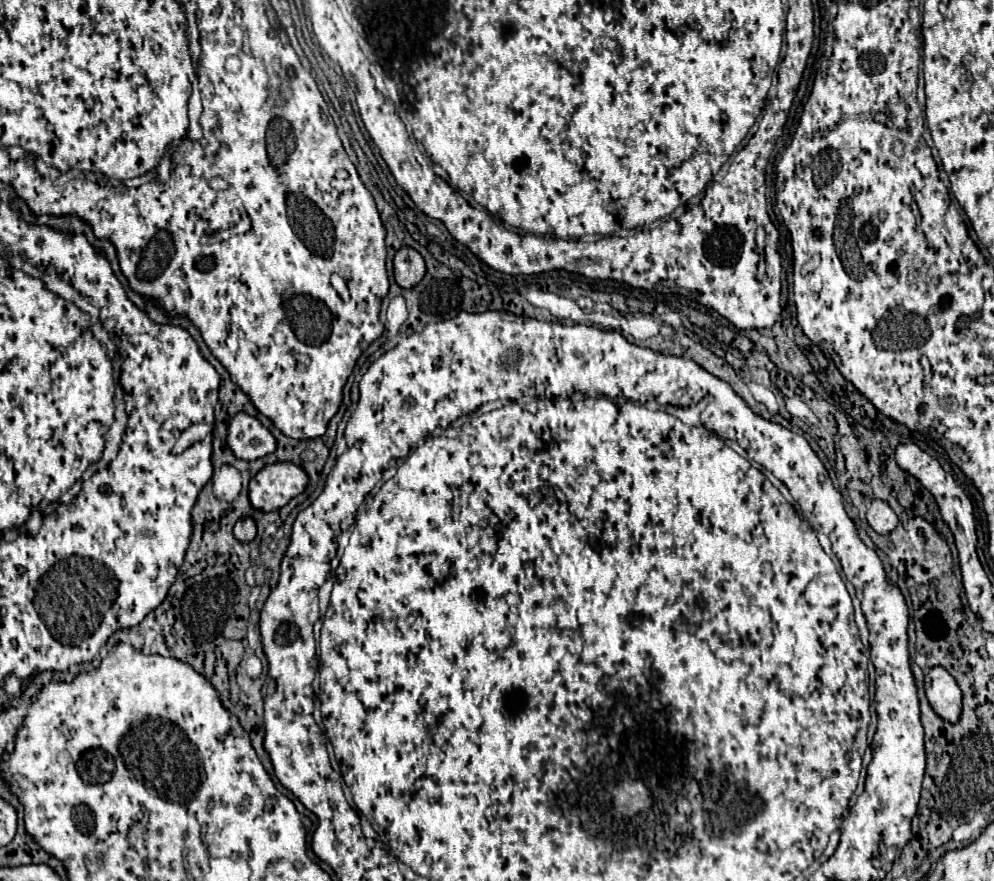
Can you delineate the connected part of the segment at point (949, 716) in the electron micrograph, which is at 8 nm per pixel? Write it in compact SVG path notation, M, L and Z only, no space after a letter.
M930 668L924 680L924 690L932 710L946 722L958 722L962 714L962 692L956 680L942 668Z

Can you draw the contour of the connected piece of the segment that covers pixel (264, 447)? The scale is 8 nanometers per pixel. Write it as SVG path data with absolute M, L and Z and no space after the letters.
M238 412L228 426L228 446L242 460L256 460L276 450L276 438L254 416Z

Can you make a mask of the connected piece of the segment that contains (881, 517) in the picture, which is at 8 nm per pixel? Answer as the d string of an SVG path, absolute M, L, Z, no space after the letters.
M884 500L870 502L870 508L866 512L866 520L878 534L890 534L898 526L896 512Z

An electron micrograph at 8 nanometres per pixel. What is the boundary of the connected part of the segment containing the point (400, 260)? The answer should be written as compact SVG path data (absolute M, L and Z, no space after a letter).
M402 246L394 256L394 278L398 286L412 288L416 286L426 272L424 258L410 246Z

